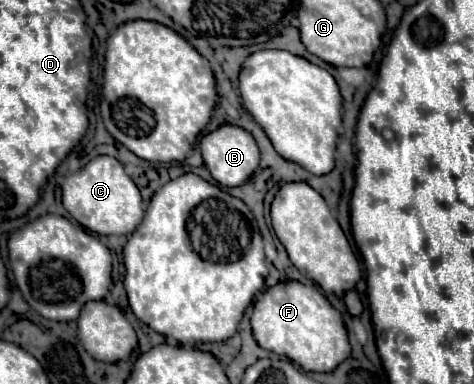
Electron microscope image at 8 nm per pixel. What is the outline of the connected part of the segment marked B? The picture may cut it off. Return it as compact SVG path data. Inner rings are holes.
M222 125L216 131L204 135L200 139L200 151L202 151L204 165L208 167L210 175L224 187L242 185L260 163L260 149L258 149L254 137L238 125Z

